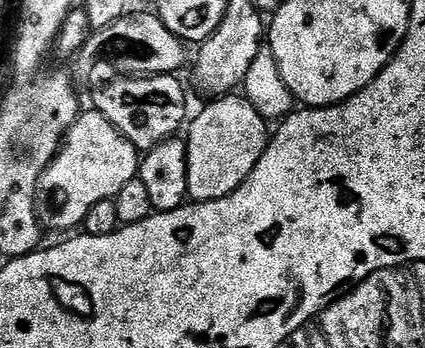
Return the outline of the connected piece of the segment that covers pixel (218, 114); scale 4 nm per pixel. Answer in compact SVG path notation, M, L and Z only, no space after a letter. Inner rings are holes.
M244 95L220 96L207 104L210 105L195 120L193 117L189 121L184 136L188 154L188 196L194 202L219 200L236 191L244 178L252 174L268 143L268 122Z

